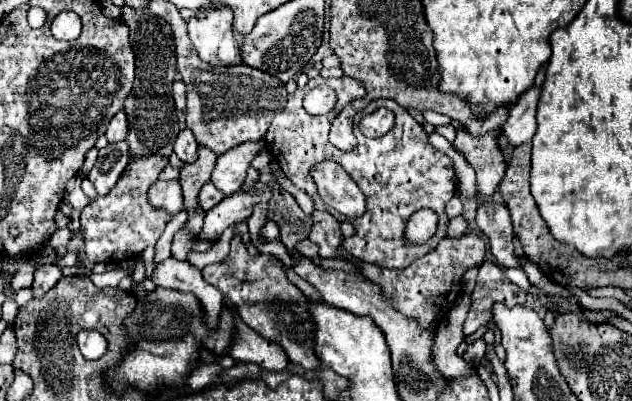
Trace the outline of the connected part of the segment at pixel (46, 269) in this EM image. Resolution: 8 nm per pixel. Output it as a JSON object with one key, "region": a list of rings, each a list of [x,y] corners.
{"region":[[[39,265],[39,267],[35,267],[35,279],[33,279],[35,297],[43,297],[61,277],[63,277],[63,273],[55,265]]]}

